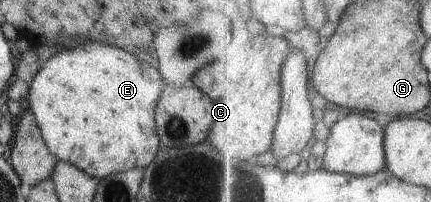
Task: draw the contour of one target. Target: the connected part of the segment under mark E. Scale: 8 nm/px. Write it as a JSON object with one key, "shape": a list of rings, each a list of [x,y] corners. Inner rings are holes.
{"shape":[[[88,41],[56,50],[53,57],[44,60],[41,71],[30,81],[25,99],[43,141],[56,159],[71,163],[87,175],[100,180],[132,169],[145,169],[153,163],[162,147],[156,132],[155,110],[165,86],[159,69],[151,67],[148,62],[118,46]]]}

